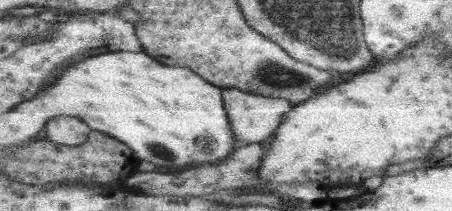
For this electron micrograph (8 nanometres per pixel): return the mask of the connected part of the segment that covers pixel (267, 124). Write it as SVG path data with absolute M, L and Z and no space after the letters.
M237 87L224 88L224 106L228 110L229 119L232 120L232 130L236 140L244 145L269 142L283 123L284 115L289 113L295 105L293 101L287 99L243 92Z

